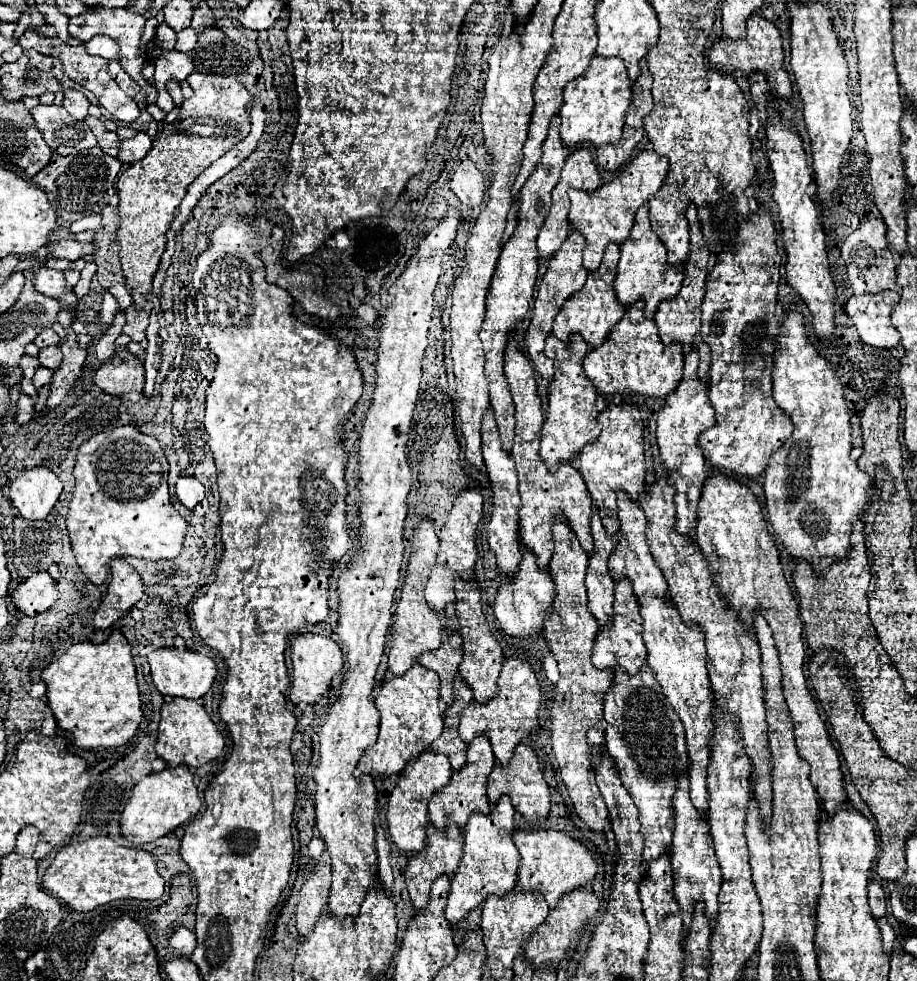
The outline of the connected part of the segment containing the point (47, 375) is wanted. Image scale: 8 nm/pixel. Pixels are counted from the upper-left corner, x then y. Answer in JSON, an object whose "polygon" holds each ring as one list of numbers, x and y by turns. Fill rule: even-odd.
{"polygon":[[39,367,37,371,35,371,35,375,33,375,33,385,35,385,35,389,41,389,43,385,49,385,51,383,51,377,53,377,53,371,49,371,49,369,45,369,45,367]]}

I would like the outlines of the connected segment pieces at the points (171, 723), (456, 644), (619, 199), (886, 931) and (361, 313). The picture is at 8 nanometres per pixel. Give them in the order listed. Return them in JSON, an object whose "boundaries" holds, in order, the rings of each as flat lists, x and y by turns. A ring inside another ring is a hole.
{"boundaries":[[[175,697,171,703,163,703,155,751,169,767,177,767,177,765,199,767,219,757,219,753,223,751,223,745,225,745,225,739,217,731,211,717,205,713,203,705,199,705,193,699,179,699,179,697]],[[449,635,449,639,431,653,421,655,419,663,425,669,431,669,439,675,441,681,441,699,445,705,453,703,453,681,457,675,457,669,463,661,463,639,461,635]],[[643,151,621,171,621,175,617,175,611,183,601,185,593,195,577,189,569,189,569,199,571,199,569,223,587,241,587,247,583,251,583,267,589,273,593,273,599,267,603,259,603,251,609,243,621,245,629,237,637,209,647,205,649,197,657,193,657,189,663,185,667,177,667,171,669,171,669,163,665,157,659,157,655,151]],[[877,919,879,923,879,929,881,929,881,935,883,935,883,949,885,949,885,955,887,957,893,957,893,947,895,947,895,933,893,933,893,927,887,923,887,919]],[[361,303,360,307,356,309,355,314,369,325,374,324,378,319,378,312,371,305,367,305,367,303]]]}

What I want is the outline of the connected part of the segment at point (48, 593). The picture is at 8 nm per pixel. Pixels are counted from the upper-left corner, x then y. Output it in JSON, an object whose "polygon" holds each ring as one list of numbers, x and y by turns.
{"polygon":[[47,571,33,573,13,591,13,601,17,609,29,617,43,613,57,601,57,583]]}

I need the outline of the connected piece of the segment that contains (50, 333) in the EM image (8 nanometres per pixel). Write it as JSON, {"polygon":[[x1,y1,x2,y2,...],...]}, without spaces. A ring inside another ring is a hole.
{"polygon":[[49,327,49,329,43,329,37,337,35,337,35,345,41,349,41,347,49,347,49,345,57,345,59,343,59,335]]}

